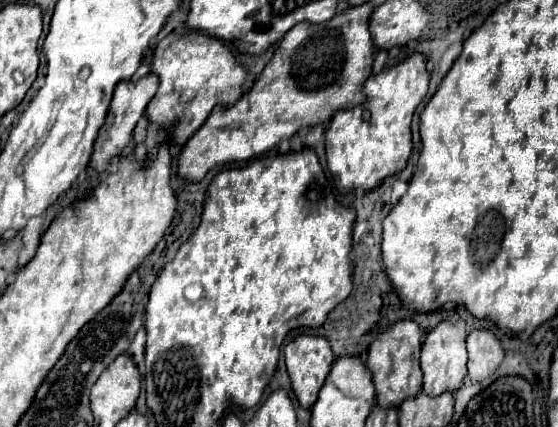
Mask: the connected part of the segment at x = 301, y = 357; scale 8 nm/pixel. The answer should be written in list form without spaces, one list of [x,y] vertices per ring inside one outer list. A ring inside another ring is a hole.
[[[298,335],[290,345],[286,345],[284,357],[290,375],[290,387],[300,407],[310,409],[316,403],[318,391],[322,389],[334,363],[330,343],[324,337]]]

